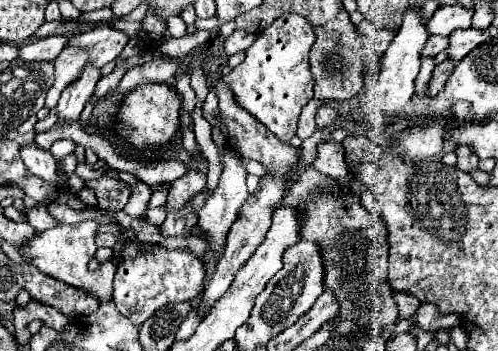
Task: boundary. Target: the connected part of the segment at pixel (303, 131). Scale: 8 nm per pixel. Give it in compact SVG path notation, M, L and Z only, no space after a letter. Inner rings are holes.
M309 100L307 106L301 110L301 116L299 116L299 128L297 128L297 136L301 140L309 138L317 126L315 126L315 112L319 108L319 104L325 104L325 102L315 102L315 100Z

